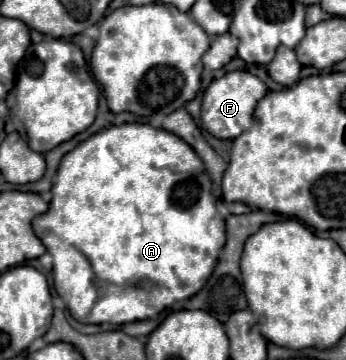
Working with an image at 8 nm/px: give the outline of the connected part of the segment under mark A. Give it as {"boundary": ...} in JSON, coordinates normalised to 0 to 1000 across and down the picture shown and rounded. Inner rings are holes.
{"boundary":[[[422,342],[324,347],[312,358],[283,364],[260,386],[249,386],[243,397],[214,408],[202,425],[191,425],[179,436],[168,481],[162,481],[162,503],[156,503],[156,519],[150,519],[145,581],[127,597],[110,597],[92,614],[92,636],[110,653],[110,664],[127,675],[139,703],[150,708],[150,725],[156,725],[156,803],[185,831],[202,875],[220,892],[237,892],[246,900],[321,897],[347,906],[361,897],[419,889],[422,883],[448,886],[468,864],[494,856],[503,836],[532,836],[555,825],[555,819],[566,819],[590,797],[601,769],[613,764],[630,703],[653,675],[647,608],[636,603],[636,592],[624,581],[624,553],[607,536],[607,525],[613,525],[613,503],[607,503],[607,492],[601,492],[601,481],[590,469],[584,442],[566,431],[566,419],[555,419],[555,408],[543,408],[543,397],[532,397],[520,381],[509,381],[509,375],[474,364],[474,358],[451,358],[439,347],[422,347]],[[445,786],[468,786],[462,792],[468,819],[445,814],[445,803],[451,803]]]}

